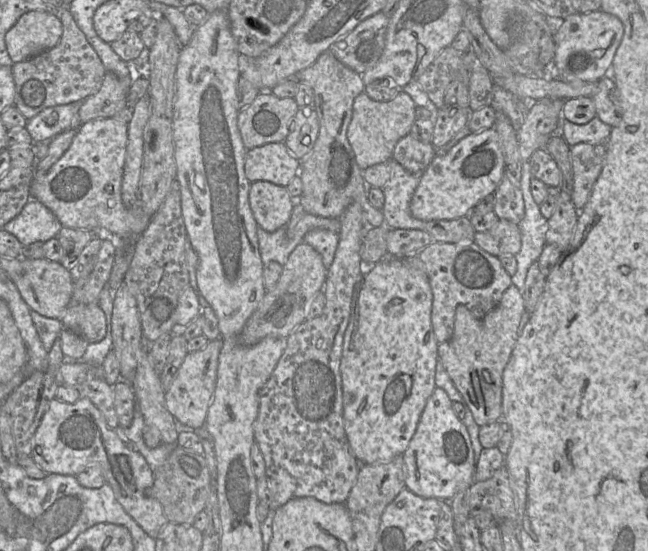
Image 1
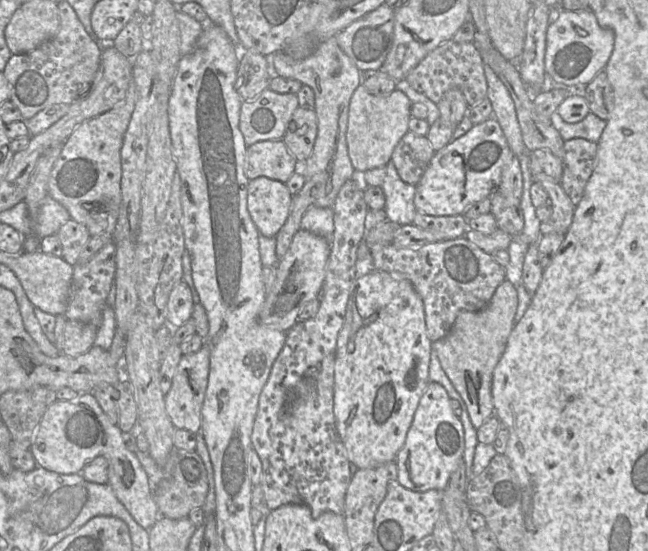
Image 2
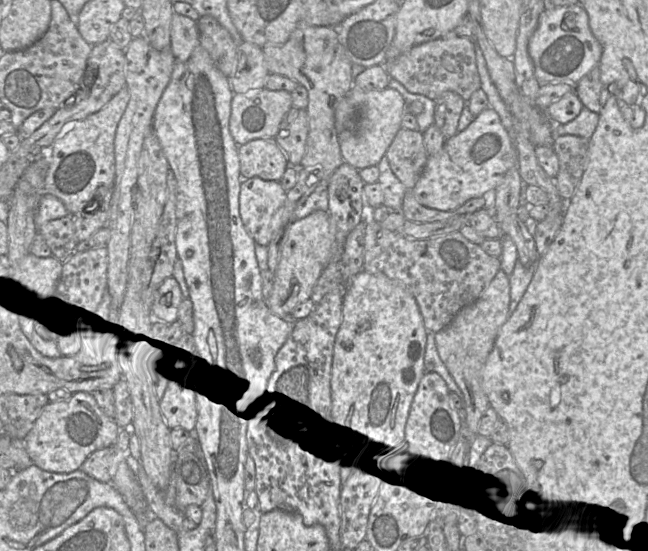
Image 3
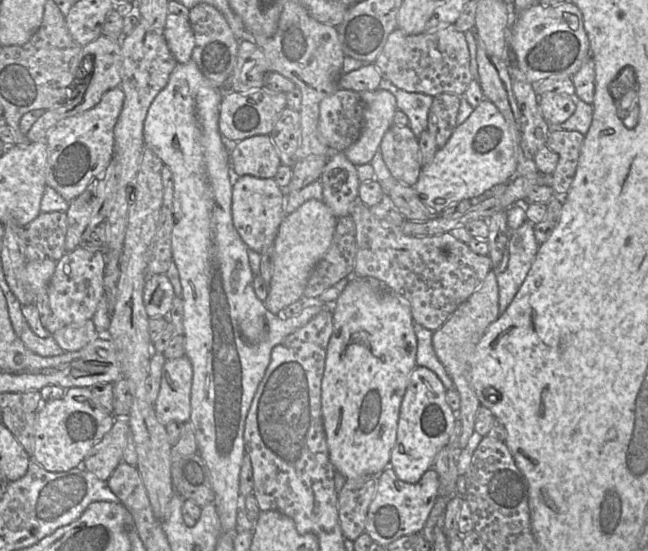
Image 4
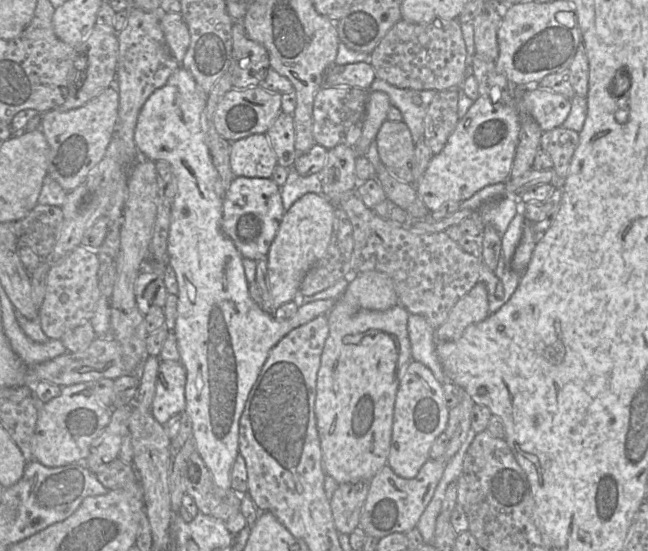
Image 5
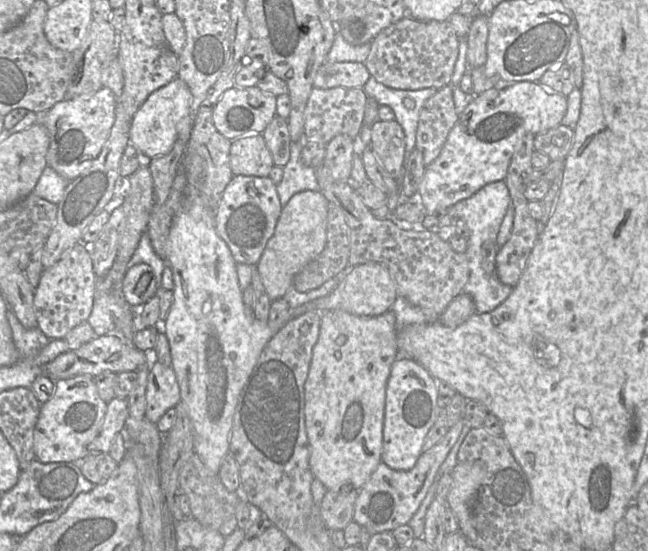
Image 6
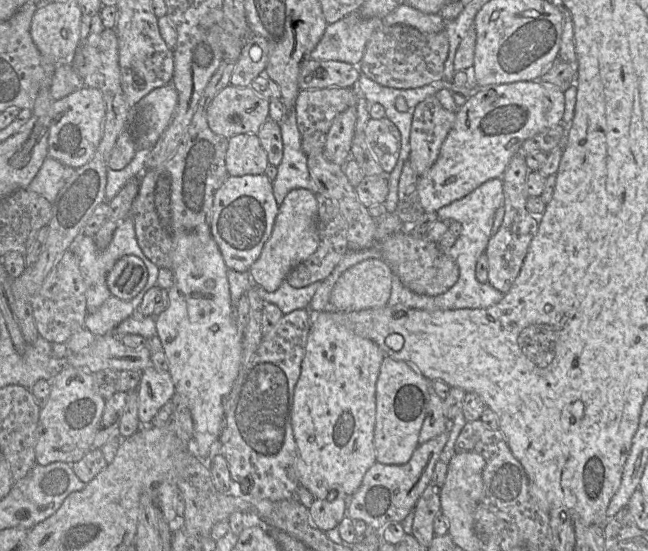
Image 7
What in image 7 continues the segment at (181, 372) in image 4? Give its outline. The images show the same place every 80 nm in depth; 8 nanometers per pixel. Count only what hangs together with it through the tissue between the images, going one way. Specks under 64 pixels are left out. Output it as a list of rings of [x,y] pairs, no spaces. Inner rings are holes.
[[[150,365],[141,372],[137,392],[139,421],[142,425],[151,425],[158,411],[170,402],[176,389],[168,371],[157,370]]]

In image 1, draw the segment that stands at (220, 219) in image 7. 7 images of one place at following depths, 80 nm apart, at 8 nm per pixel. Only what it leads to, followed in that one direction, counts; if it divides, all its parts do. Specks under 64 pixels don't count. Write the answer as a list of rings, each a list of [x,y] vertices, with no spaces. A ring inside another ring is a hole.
[[[269,181],[251,183],[249,203],[257,225],[267,232],[285,227],[295,201],[284,186]]]

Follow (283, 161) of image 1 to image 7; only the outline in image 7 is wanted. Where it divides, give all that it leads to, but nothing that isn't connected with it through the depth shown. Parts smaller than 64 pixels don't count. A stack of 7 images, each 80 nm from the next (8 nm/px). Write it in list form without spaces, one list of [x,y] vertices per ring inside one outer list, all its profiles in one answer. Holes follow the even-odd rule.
[[[238,134],[228,139],[225,158],[229,176],[264,174],[270,165],[257,134]]]

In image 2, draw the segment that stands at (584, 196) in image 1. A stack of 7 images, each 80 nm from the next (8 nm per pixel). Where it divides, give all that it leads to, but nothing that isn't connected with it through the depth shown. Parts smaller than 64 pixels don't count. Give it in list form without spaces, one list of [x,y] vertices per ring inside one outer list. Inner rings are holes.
[[[586,139],[564,141],[565,155],[560,185],[576,206],[595,167],[597,144]]]

